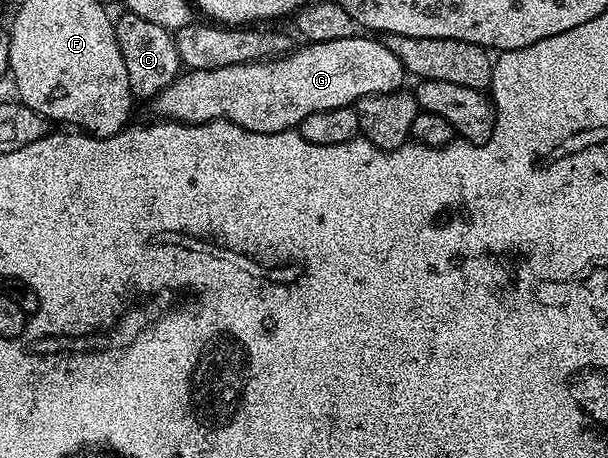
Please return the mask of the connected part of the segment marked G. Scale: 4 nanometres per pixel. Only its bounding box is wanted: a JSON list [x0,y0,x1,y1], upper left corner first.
[150,36,406,134]

